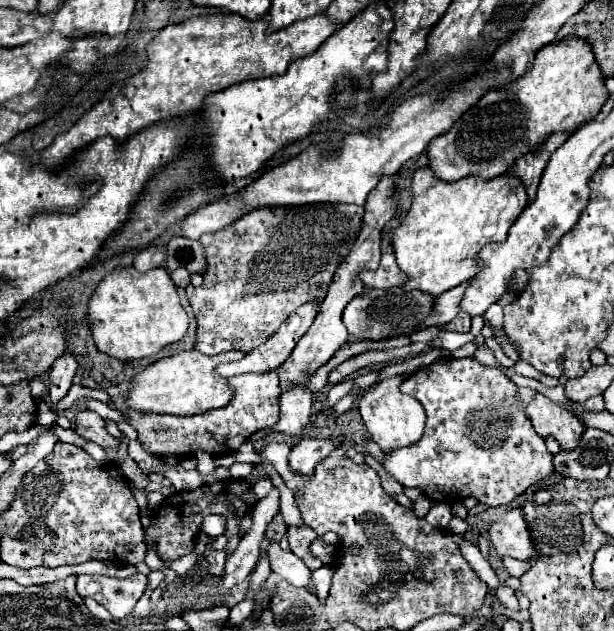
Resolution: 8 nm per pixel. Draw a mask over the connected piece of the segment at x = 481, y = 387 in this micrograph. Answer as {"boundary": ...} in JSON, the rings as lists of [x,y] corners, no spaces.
{"boundary":[[[442,357],[436,363],[422,367],[420,371],[404,379],[400,387],[402,393],[416,397],[428,415],[420,443],[414,443],[412,447],[404,447],[400,451],[392,451],[392,455],[386,455],[384,459],[386,471],[394,479],[398,479],[400,485],[416,487],[432,501],[456,503],[466,497],[476,497],[480,503],[500,507],[512,503],[528,487],[532,487],[540,479],[546,479],[554,471],[552,455],[548,453],[544,439],[536,435],[532,421],[518,405],[518,387],[500,369],[482,365],[470,357]]]}

